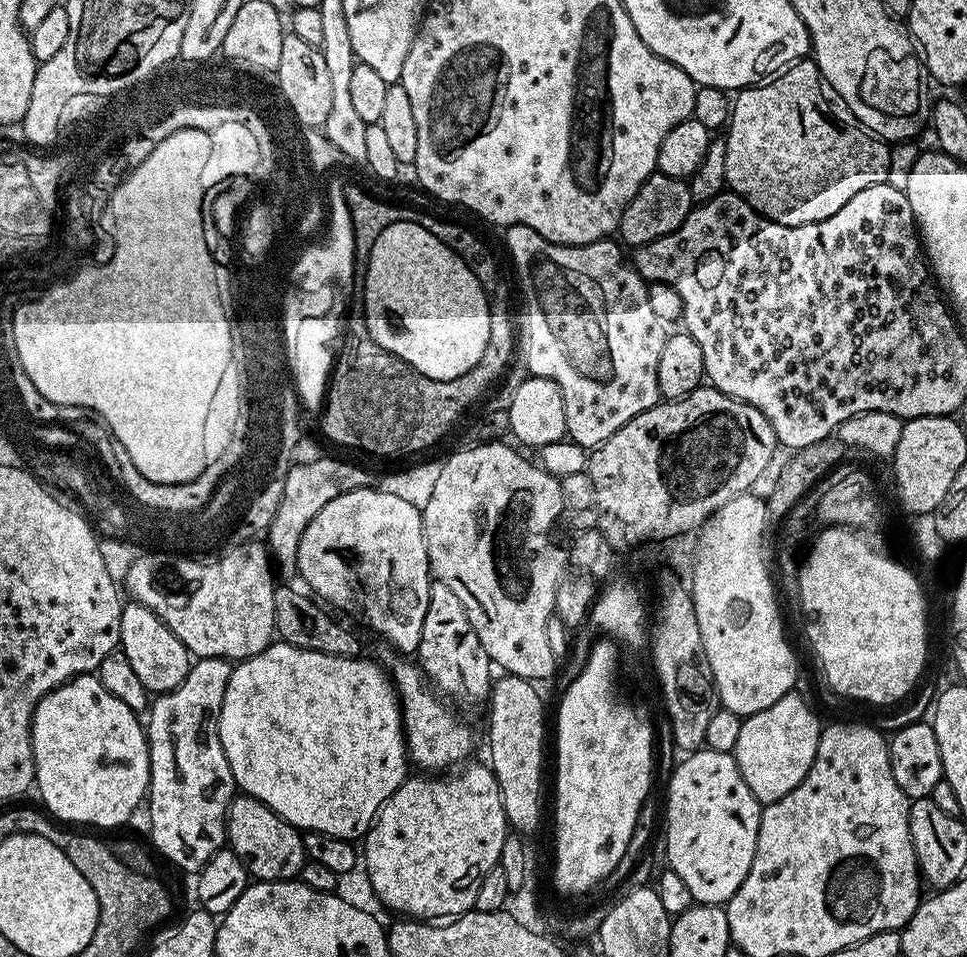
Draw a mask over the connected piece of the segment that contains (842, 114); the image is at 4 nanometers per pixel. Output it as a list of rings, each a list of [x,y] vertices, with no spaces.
[[[805,58],[796,61],[795,64],[789,64],[783,72],[767,82],[754,84],[751,88],[739,89],[730,104],[730,115],[726,125],[727,132],[728,134],[723,137],[726,146],[725,182],[727,187],[736,195],[741,196],[754,211],[782,226],[806,226],[814,222],[822,222],[826,218],[838,214],[838,210],[842,210],[842,206],[846,206],[846,202],[850,202],[850,198],[854,198],[854,194],[862,194],[862,190],[866,190],[870,186],[888,183],[888,171],[892,157],[889,141],[881,140],[879,136],[873,136],[860,123],[860,119],[848,109],[846,102],[834,90],[834,86],[830,86],[830,82],[824,80],[820,67],[812,58]]]

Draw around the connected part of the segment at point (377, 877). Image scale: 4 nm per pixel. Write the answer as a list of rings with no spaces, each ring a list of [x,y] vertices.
[[[487,763],[463,768],[447,774],[409,775],[397,792],[381,806],[363,837],[362,868],[368,871],[373,894],[390,911],[396,912],[392,914],[436,922],[441,918],[455,918],[463,912],[471,912],[476,907],[482,878],[499,865],[502,842],[506,842],[510,835],[510,825],[502,806],[496,775]]]

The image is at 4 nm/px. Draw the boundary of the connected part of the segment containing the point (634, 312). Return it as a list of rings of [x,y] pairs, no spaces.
[[[521,224],[511,225],[505,232],[504,240],[524,291],[524,313],[518,316],[519,355],[524,355],[531,375],[550,378],[562,390],[567,439],[586,450],[596,448],[618,434],[626,422],[661,403],[658,358],[662,358],[662,346],[669,337],[664,332],[666,324],[650,306],[649,285],[620,253],[621,245],[615,239],[596,240],[593,244],[553,244]]]

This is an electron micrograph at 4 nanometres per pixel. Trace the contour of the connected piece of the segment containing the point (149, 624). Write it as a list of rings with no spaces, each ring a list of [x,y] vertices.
[[[135,602],[121,607],[118,648],[126,654],[126,658],[130,658],[130,666],[137,672],[142,686],[146,686],[152,694],[177,688],[190,667],[190,653],[186,645],[169,630],[162,618],[158,618],[158,614],[154,614],[154,610]]]

